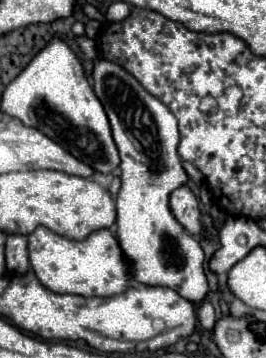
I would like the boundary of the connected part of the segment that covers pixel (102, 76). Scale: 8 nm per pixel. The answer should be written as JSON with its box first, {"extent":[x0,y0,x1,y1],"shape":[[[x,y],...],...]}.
{"extent":[93,58,209,302],"shape":[[[97,58],[93,64],[93,90],[107,112],[117,150],[121,154],[121,190],[117,194],[117,236],[119,236],[119,244],[123,244],[123,254],[133,264],[133,272],[131,272],[133,278],[147,286],[173,288],[189,302],[203,302],[203,298],[209,292],[207,278],[203,272],[205,254],[199,246],[199,240],[191,236],[175,220],[169,208],[169,194],[187,182],[187,174],[181,166],[181,158],[177,156],[179,128],[175,116],[161,100],[151,96],[127,70],[123,70],[119,64],[105,58]]]}

